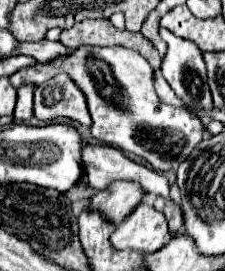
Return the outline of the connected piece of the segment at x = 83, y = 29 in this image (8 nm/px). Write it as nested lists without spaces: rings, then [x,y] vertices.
[[[82,20],[74,24],[68,30],[62,30],[60,42],[68,48],[78,46],[124,46],[130,50],[136,50],[140,56],[144,56],[154,70],[160,68],[160,54],[152,46],[150,40],[146,40],[140,32],[128,32],[118,30],[112,26],[110,20]]]

